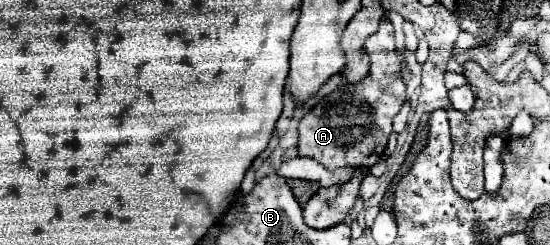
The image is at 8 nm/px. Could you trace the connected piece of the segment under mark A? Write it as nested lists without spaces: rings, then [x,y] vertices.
[[[386,18],[378,32],[368,36],[364,52],[370,56],[368,76],[358,84],[344,84],[312,106],[298,124],[298,154],[314,158],[324,168],[370,168],[386,150],[392,132],[392,118],[406,100],[406,86],[400,78],[400,56],[394,46],[394,28]]]

